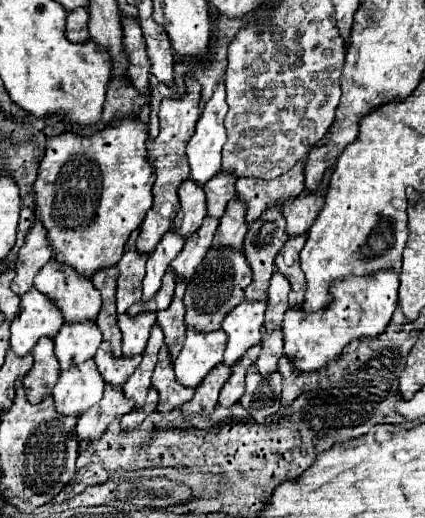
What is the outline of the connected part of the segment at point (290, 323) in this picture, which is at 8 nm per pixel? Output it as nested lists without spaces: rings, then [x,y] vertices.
[[[376,272],[376,276],[360,276],[332,284],[332,304],[328,310],[304,316],[300,308],[290,308],[284,316],[284,354],[300,372],[316,372],[328,362],[336,360],[352,340],[378,338],[396,310],[398,300],[398,274]]]

